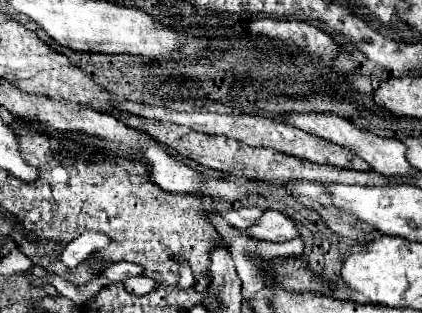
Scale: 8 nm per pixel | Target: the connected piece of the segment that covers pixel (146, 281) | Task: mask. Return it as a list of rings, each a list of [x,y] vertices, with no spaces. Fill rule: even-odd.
[[[130,275],[124,279],[124,285],[126,291],[132,295],[146,295],[146,293],[158,289],[158,283],[146,275]]]

